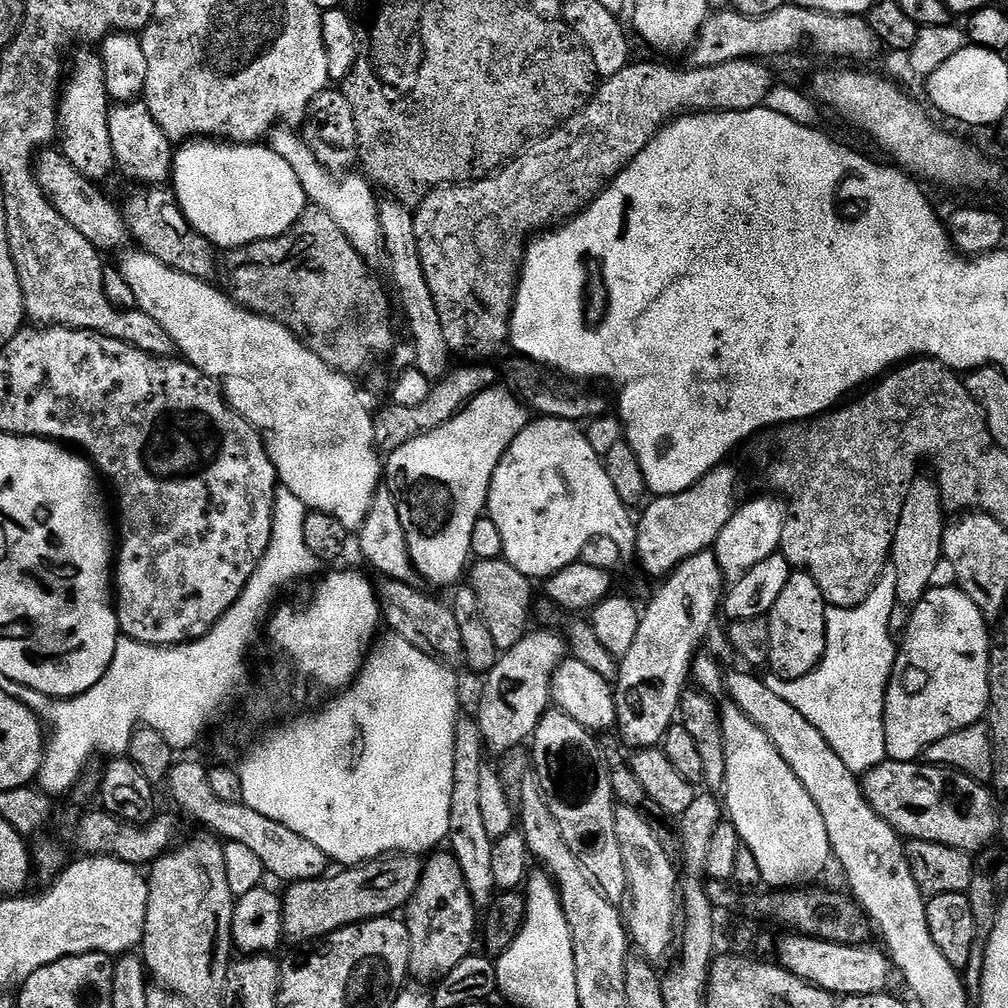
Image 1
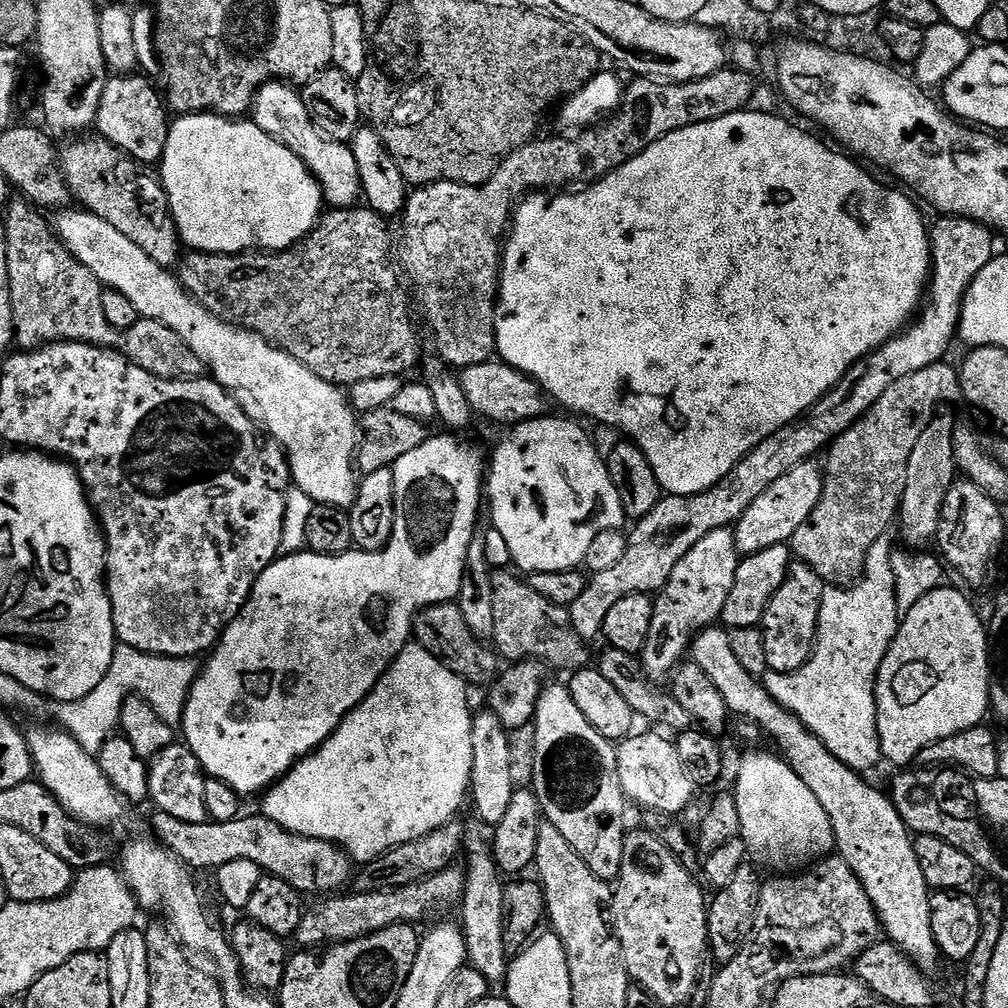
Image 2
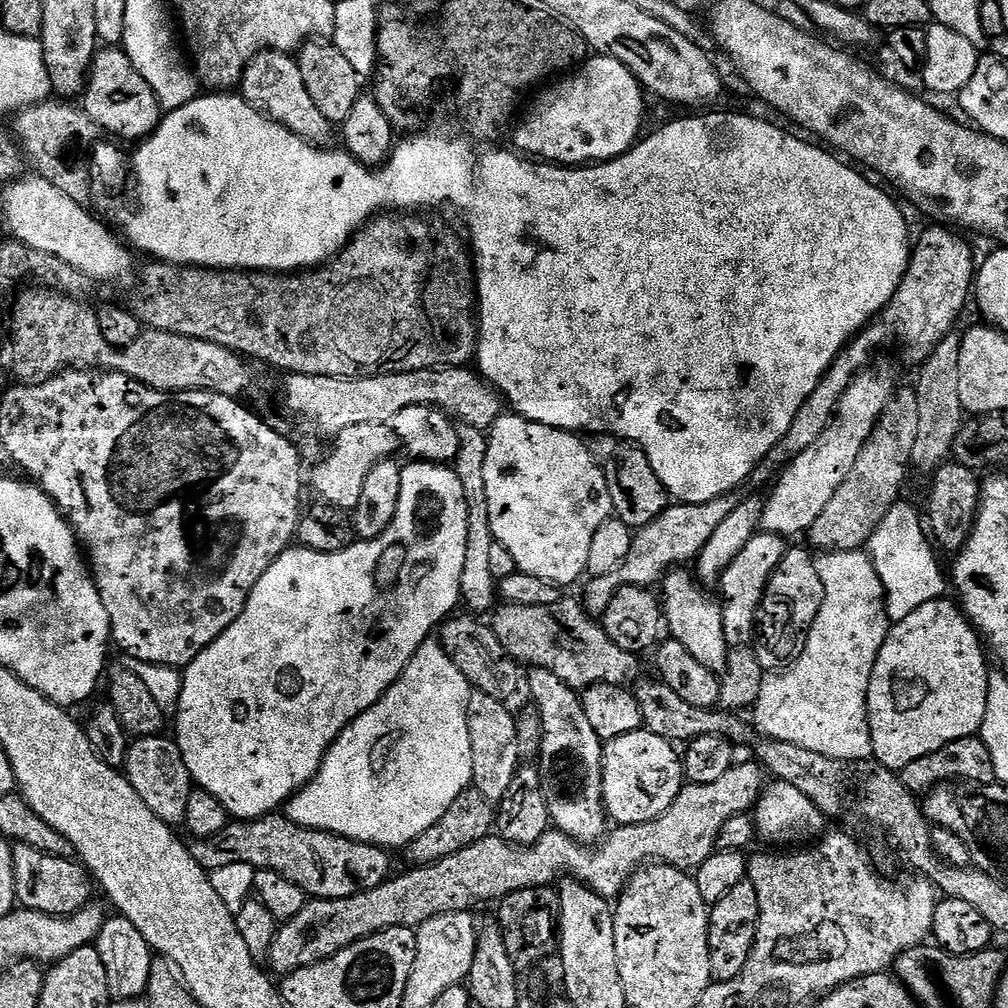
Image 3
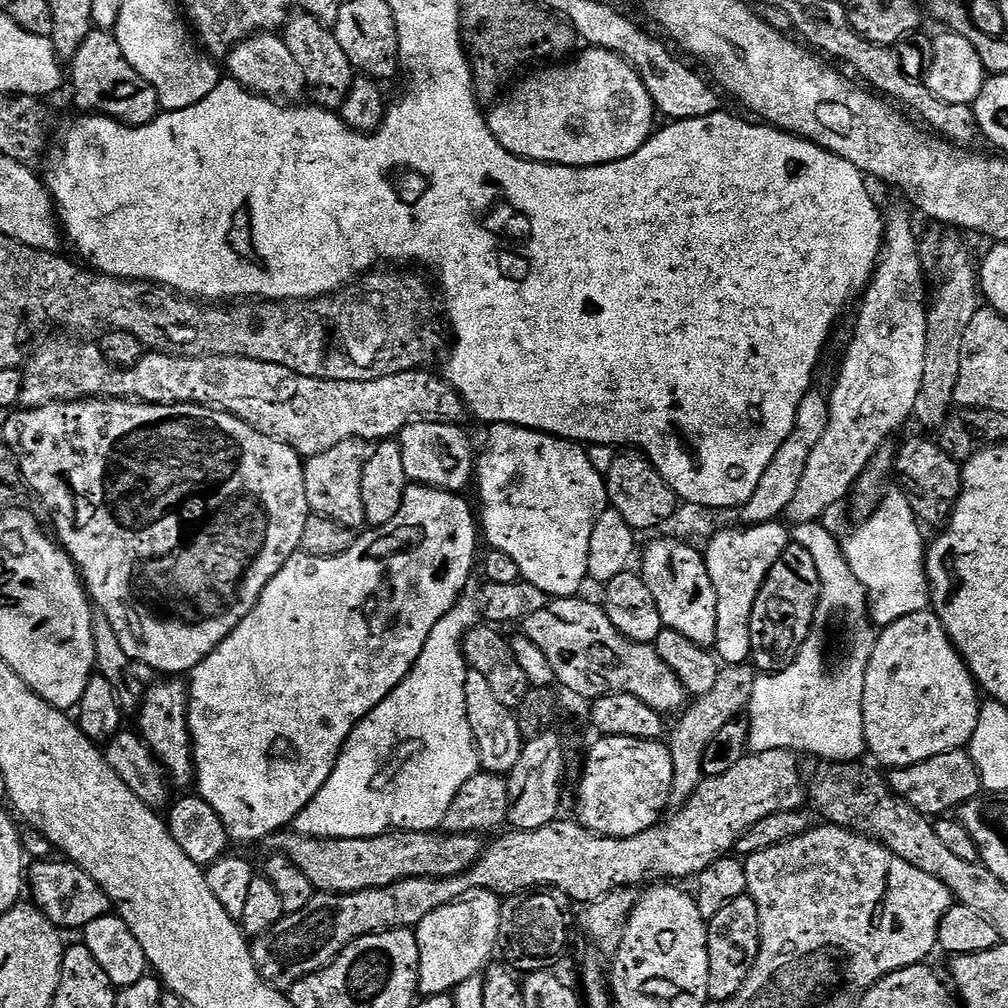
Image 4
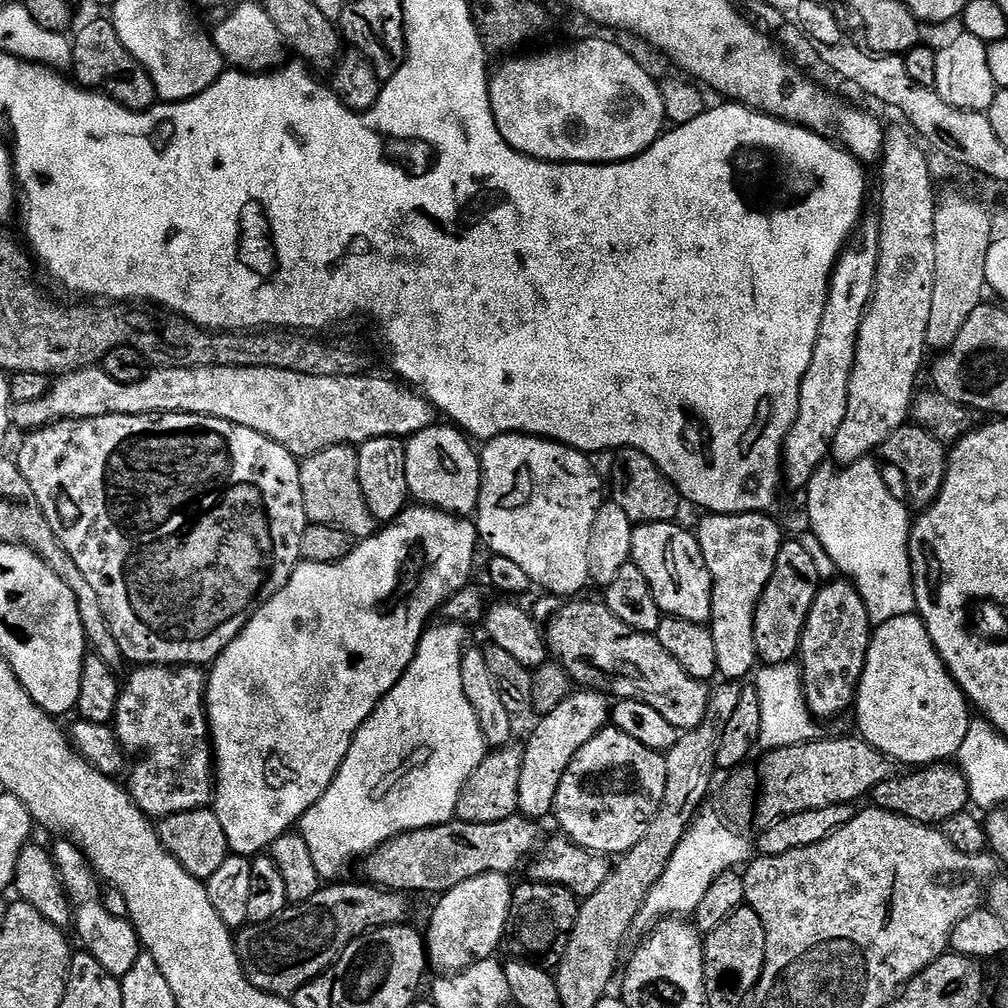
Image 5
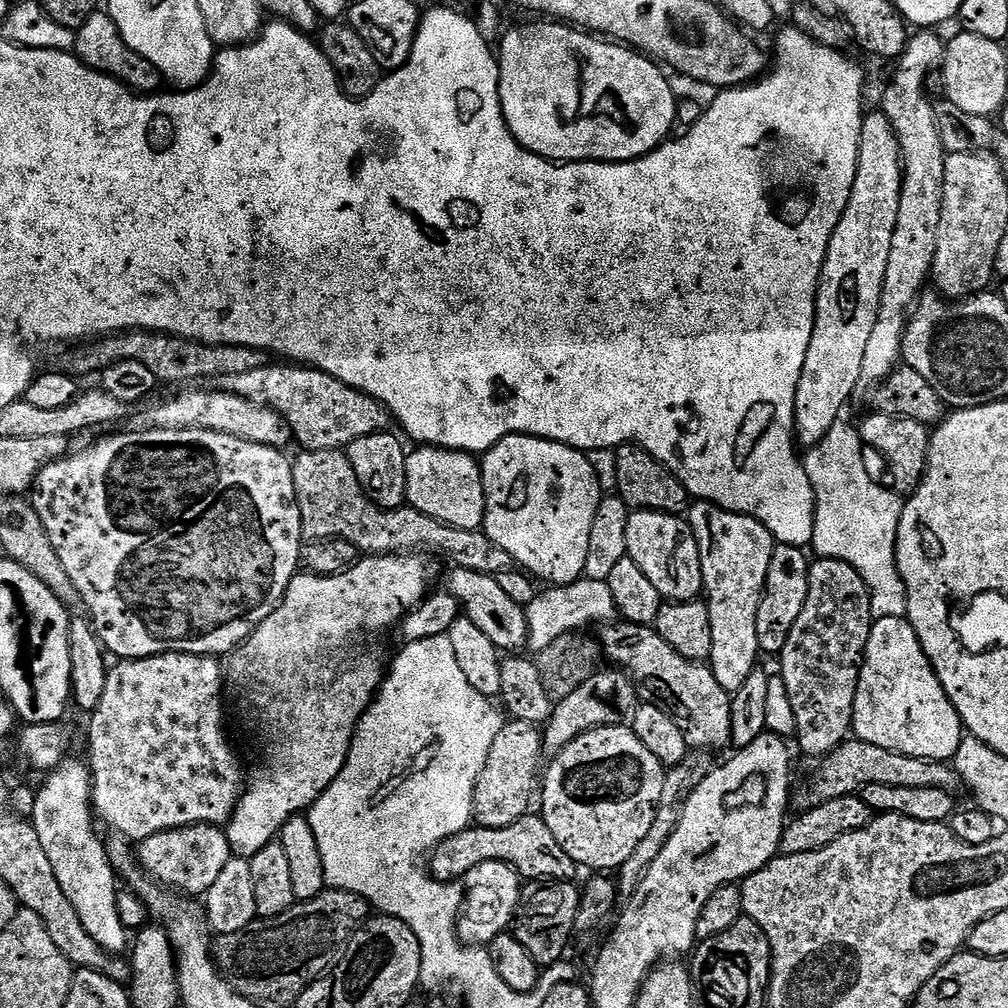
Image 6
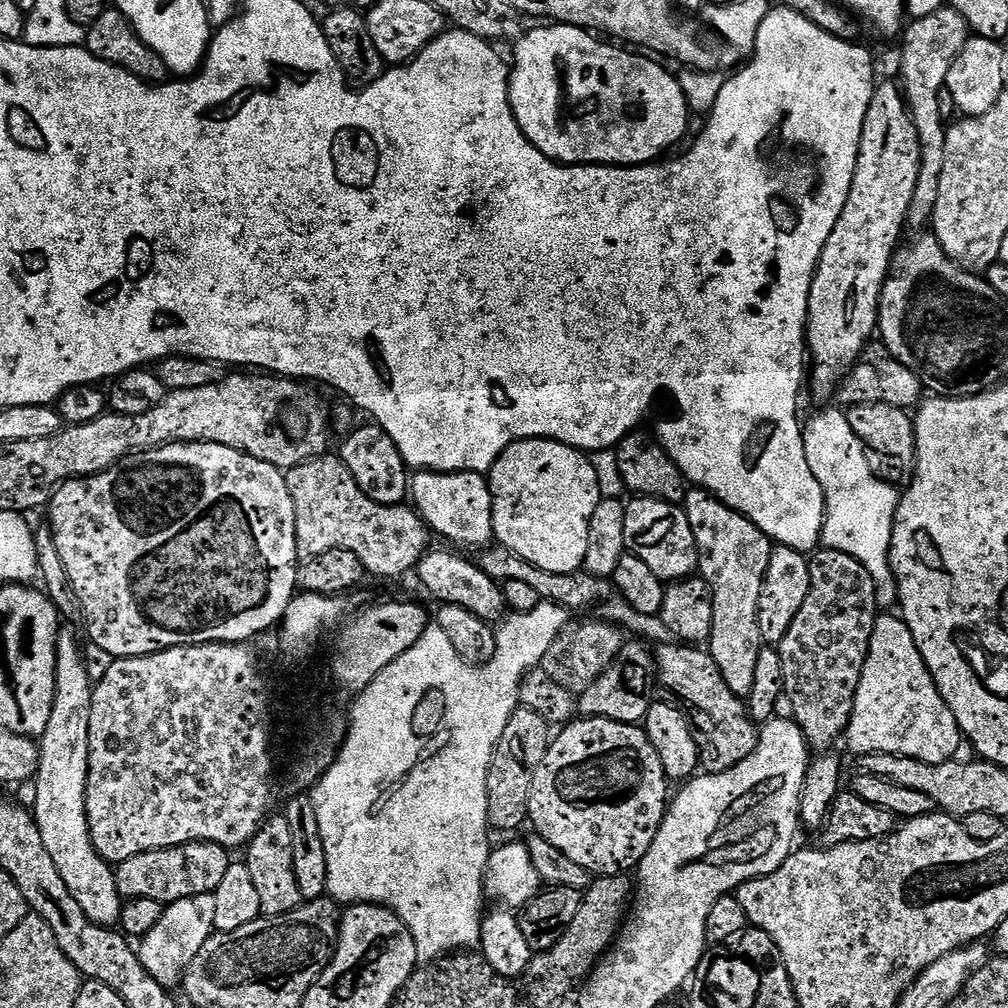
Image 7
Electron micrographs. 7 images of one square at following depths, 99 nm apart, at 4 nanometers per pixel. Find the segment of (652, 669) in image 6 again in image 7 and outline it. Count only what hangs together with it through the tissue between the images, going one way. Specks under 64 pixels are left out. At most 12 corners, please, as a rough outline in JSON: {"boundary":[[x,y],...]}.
{"boundary":[[655,649],[663,699],[688,717],[705,773],[756,749],[757,725],[711,651]]}

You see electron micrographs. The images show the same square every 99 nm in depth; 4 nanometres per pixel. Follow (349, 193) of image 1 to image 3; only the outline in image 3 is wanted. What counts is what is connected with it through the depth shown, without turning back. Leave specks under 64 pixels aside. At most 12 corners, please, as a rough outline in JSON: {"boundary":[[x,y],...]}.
{"boundary":[[260,52],[238,88],[247,104],[317,146],[334,126],[295,55]]}

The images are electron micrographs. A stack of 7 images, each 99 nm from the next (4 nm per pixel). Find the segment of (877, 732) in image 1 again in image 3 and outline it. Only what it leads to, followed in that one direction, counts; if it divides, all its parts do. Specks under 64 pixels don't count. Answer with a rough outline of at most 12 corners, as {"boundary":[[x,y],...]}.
{"boundary":[[867,551],[825,552],[791,668],[765,675],[767,739],[873,757],[870,674],[890,627]]}

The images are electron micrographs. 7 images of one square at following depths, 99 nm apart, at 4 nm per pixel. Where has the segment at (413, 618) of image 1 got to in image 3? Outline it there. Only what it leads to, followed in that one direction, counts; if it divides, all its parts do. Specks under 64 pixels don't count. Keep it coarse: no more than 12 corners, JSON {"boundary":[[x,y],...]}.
{"boundary":[[472,614],[438,629],[473,689],[511,701],[522,668]]}

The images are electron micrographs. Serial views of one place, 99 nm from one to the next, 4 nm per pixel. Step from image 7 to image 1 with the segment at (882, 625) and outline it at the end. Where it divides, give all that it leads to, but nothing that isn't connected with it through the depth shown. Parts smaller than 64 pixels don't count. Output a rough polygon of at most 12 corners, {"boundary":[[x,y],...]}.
{"boundary":[[959,586],[911,609],[886,690],[889,760],[988,709],[990,624]]}

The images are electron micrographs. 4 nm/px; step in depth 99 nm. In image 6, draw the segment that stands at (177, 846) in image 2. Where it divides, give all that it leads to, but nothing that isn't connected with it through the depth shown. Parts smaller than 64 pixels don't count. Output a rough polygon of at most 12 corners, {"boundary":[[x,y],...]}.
{"boundary":[[543,816],[470,826],[430,853],[430,875],[456,882],[482,862],[525,881],[567,880],[578,866]]}

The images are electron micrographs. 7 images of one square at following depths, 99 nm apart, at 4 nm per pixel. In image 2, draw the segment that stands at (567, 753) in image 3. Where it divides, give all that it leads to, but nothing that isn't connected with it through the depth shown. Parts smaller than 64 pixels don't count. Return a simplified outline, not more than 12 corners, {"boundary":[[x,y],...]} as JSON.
{"boundary":[[541,690],[531,789],[598,878],[624,857],[613,741]]}

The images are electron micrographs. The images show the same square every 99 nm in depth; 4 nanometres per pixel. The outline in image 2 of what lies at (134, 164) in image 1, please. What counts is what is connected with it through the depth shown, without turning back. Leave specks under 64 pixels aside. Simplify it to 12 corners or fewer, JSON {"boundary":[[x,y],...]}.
{"boundary":[[144,74],[102,90],[95,131],[159,165],[170,112]]}

